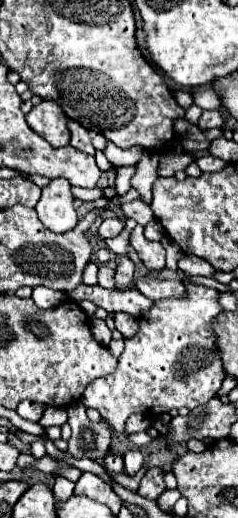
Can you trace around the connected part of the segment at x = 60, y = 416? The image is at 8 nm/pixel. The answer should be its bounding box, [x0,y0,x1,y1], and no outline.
[41,407,67,429]

